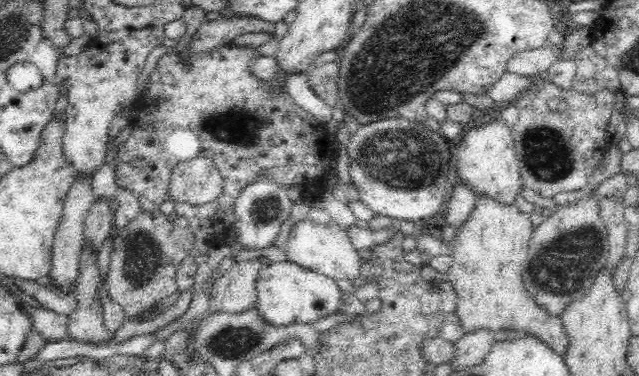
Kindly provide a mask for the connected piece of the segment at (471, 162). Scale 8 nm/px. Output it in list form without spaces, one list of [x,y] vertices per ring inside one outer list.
[[[500,117],[474,128],[465,127],[458,146],[458,180],[471,187],[478,196],[487,195],[503,204],[514,202],[523,183],[512,133],[513,128],[505,125]]]

